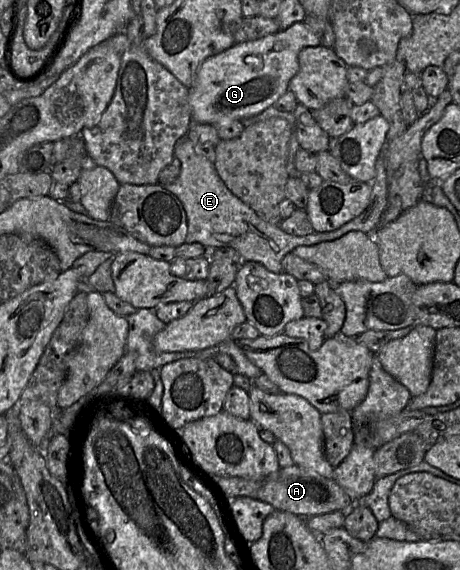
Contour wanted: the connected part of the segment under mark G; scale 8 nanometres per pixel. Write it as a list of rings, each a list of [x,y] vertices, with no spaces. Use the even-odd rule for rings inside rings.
[[[296,22],[285,30],[263,38],[235,43],[207,58],[198,67],[195,81],[189,88],[191,121],[215,125],[221,120],[241,120],[261,113],[289,90],[290,80],[299,70],[299,52],[305,47],[317,47],[320,44],[320,39],[304,22]],[[251,55],[262,60],[260,69],[246,63],[246,57]]]

